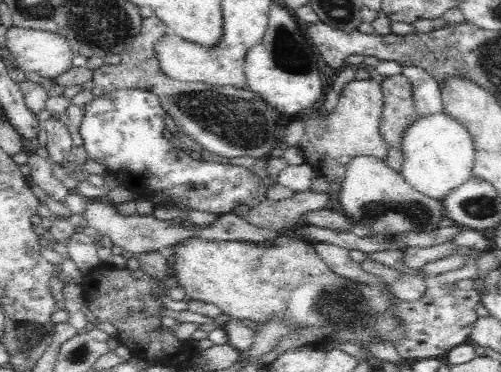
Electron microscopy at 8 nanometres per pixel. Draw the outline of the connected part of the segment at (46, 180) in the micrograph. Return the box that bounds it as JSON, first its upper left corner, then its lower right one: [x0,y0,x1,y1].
[25,149,70,202]

